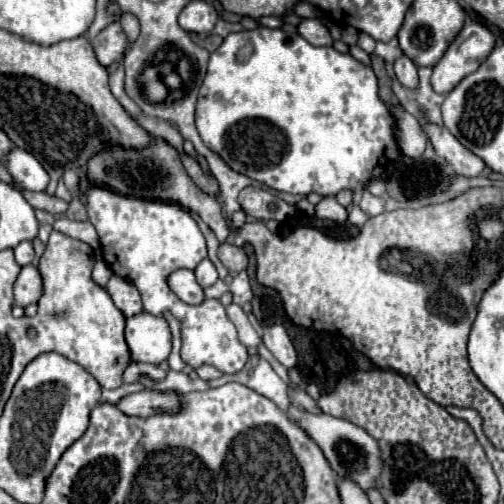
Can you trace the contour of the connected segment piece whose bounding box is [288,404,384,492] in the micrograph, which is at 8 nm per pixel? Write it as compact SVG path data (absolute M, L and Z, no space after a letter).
M294 404L288 406L288 416L292 420L296 420L296 424L320 446L320 450L324 452L328 464L338 474L338 478L348 478L348 480L356 482L364 492L376 488L376 482L380 478L384 462L380 460L378 440L372 438L364 428L360 428L360 426L356 426L344 418L328 416L324 412L312 414L312 412L308 412L300 406L294 406Z

